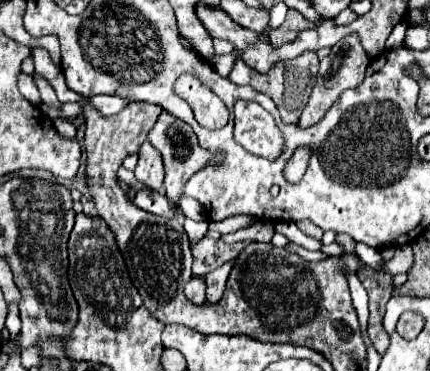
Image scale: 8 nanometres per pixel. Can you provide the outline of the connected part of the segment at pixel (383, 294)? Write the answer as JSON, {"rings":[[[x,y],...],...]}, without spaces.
{"rings":[[[359,267],[357,271],[367,295],[369,295],[369,339],[379,355],[389,347],[389,335],[383,329],[385,305],[393,293],[393,275],[389,271],[373,271],[369,267]]]}

